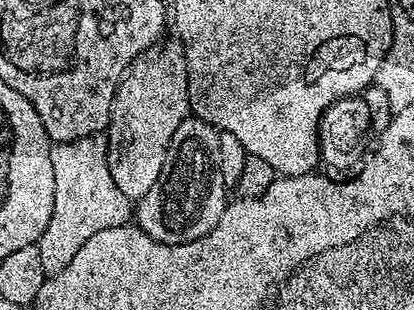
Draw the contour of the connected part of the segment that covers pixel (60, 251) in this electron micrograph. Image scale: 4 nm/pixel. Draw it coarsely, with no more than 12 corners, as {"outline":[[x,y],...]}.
{"outline":[[105,135],[54,144],[47,277],[127,223]]}

